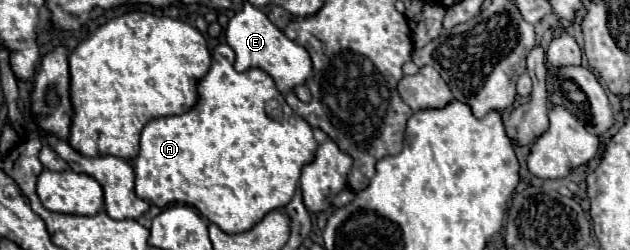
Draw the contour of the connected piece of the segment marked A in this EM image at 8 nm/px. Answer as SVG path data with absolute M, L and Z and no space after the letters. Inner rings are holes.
M219 44L213 50L209 72L197 80L197 104L181 116L151 120L141 132L139 154L135 158L135 194L141 200L153 202L159 208L169 204L193 206L227 234L245 232L267 212L287 206L297 188L303 164L311 162L317 150L311 126L287 106L283 94L275 88L273 78L259 68L237 72L233 62L235 52L231 46ZM269 100L279 100L283 108L281 120L271 120L265 114L265 104Z

